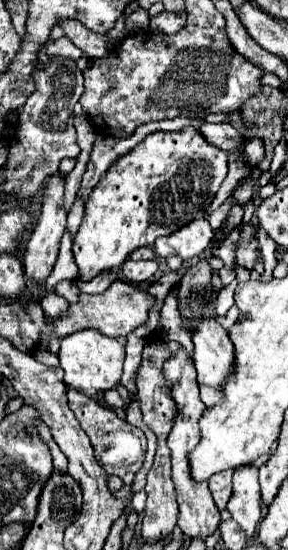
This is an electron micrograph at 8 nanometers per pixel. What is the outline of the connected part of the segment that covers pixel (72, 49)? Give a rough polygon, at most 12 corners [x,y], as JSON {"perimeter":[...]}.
{"perimeter":[[67,37],[47,45],[49,57],[73,61],[83,55]]}

